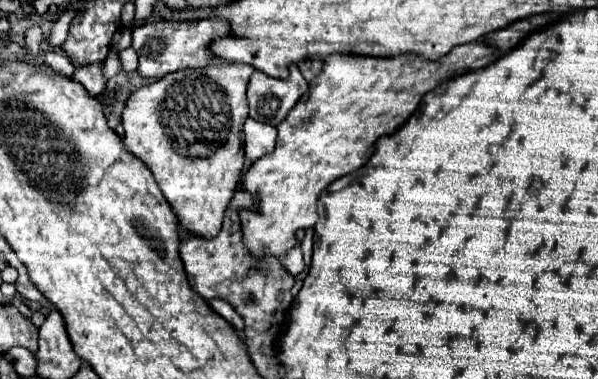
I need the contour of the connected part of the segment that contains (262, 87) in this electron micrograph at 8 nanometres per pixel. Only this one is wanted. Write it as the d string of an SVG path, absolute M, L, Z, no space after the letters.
M290 67L288 79L274 79L262 71L254 71L248 83L250 117L268 125L278 125L306 91L308 83L298 67Z

